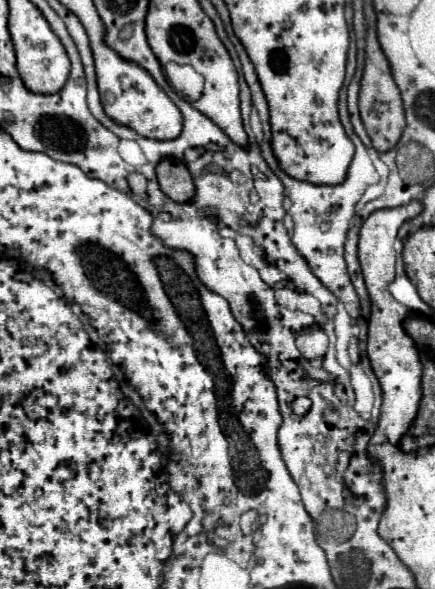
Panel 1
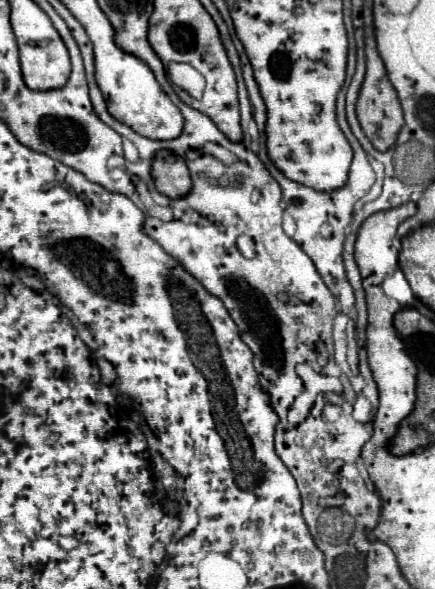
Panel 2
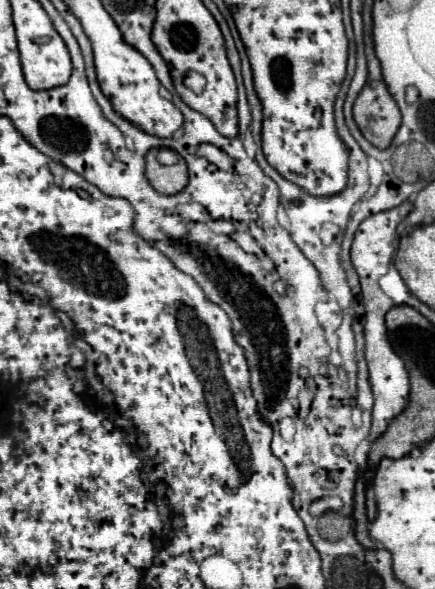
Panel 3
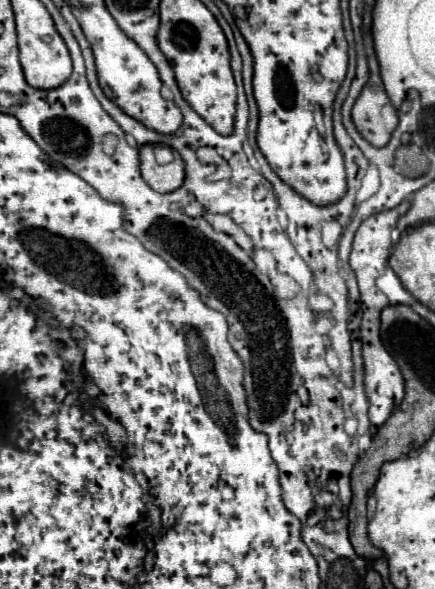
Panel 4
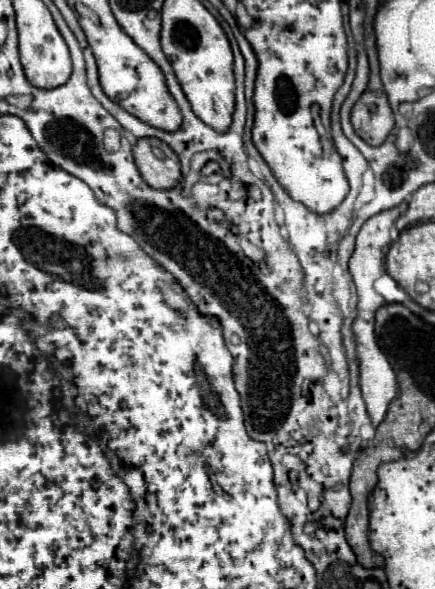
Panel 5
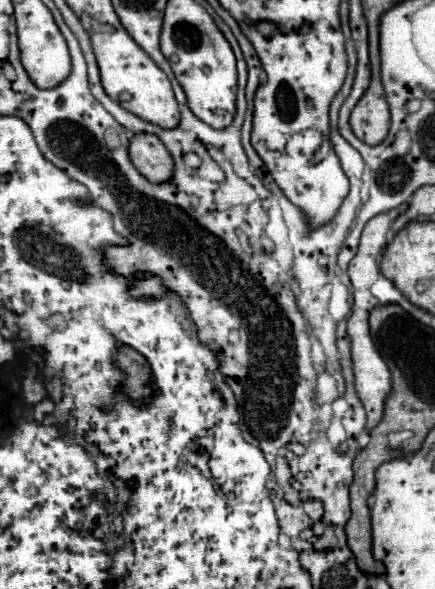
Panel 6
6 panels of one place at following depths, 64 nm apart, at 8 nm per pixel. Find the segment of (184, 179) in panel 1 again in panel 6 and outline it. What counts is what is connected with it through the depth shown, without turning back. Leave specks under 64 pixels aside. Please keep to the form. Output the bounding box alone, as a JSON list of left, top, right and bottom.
[130,134,174,184]

